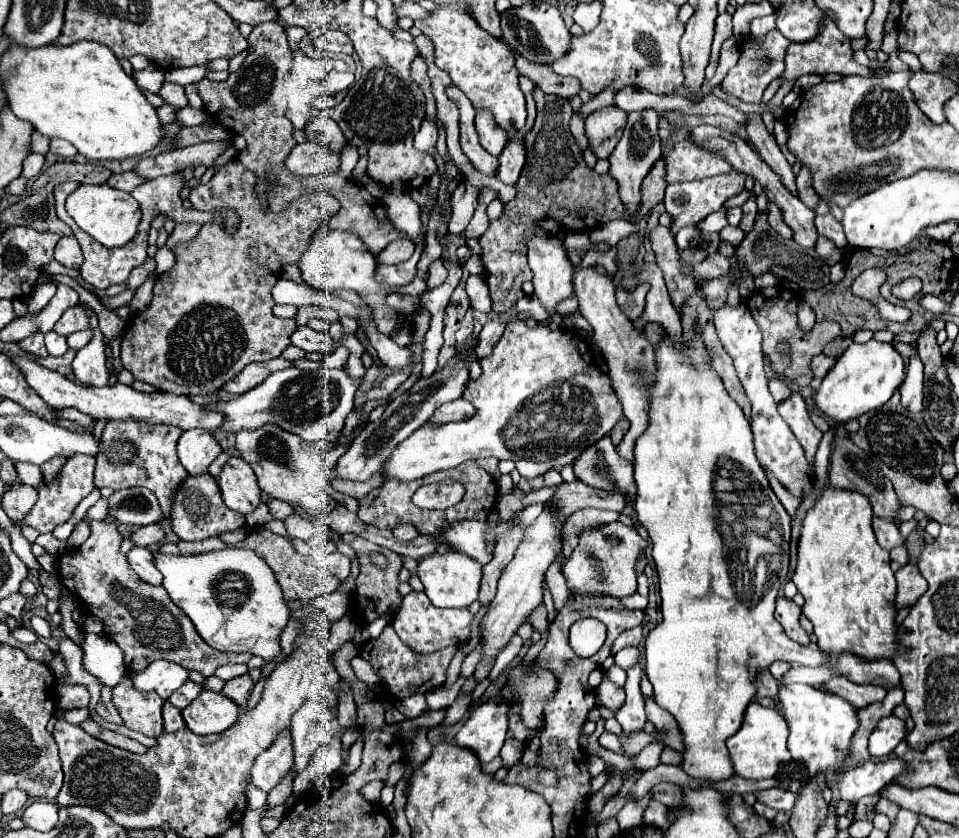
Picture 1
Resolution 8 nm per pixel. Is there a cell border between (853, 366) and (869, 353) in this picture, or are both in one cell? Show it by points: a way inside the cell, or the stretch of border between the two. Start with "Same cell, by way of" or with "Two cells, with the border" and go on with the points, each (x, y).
Same cell, by way of (862, 362)

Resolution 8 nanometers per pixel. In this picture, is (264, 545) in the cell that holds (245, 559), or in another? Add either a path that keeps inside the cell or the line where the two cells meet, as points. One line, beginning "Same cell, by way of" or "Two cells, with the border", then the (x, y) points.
Two cells, with the border (235, 546), (237, 548), (253, 550), (259, 558), (262, 558), (271, 567), (286, 601)

